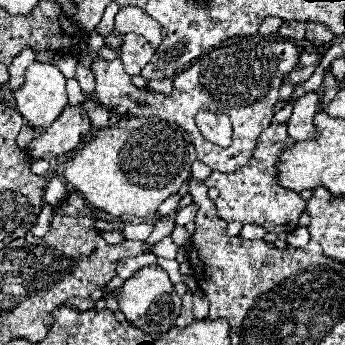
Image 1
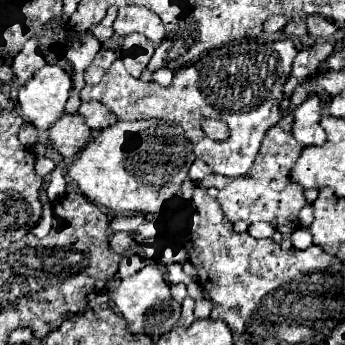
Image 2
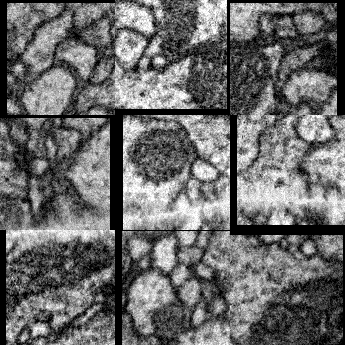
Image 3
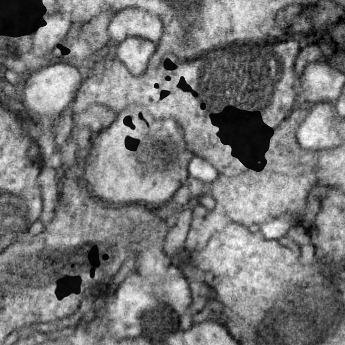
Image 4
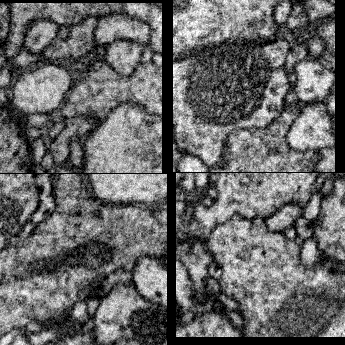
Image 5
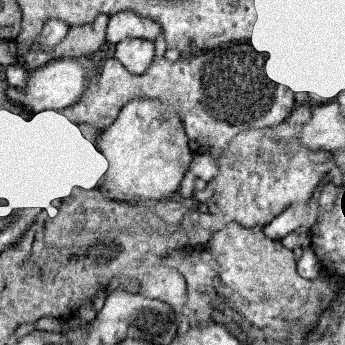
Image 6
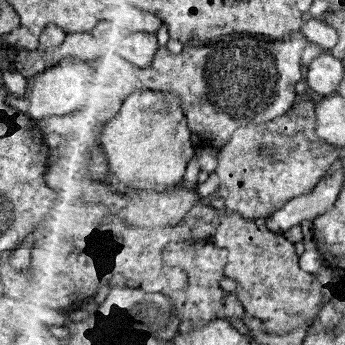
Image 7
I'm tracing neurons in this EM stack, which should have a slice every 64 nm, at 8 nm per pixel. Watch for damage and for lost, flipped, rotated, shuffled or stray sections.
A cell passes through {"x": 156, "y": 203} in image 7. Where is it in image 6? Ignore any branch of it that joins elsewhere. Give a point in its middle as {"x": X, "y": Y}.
{"x": 171, "y": 212}

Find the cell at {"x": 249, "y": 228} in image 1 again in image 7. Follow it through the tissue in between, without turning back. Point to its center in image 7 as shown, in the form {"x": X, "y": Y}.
{"x": 324, "y": 196}

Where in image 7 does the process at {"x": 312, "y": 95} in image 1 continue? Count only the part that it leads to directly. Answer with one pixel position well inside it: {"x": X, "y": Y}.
{"x": 335, "y": 120}

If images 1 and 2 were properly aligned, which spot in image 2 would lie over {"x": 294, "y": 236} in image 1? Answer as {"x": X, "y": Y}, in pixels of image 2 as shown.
{"x": 294, "y": 236}

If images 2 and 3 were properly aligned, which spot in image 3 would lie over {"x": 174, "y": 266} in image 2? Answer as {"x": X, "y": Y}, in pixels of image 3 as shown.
{"x": 185, "y": 265}

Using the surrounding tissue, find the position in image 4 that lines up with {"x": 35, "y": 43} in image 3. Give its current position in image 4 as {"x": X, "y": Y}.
{"x": 34, "y": 40}

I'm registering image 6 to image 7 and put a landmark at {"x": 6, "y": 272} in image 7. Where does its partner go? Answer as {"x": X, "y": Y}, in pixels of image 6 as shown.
{"x": 8, "y": 265}

